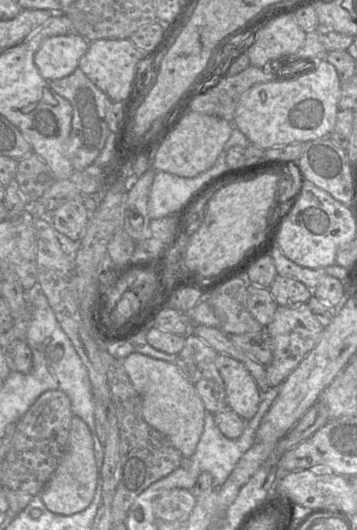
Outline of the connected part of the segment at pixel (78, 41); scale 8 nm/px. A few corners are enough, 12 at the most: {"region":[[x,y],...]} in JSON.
{"region":[[78,33],[49,37],[34,63],[45,80],[78,68],[90,42]]}

